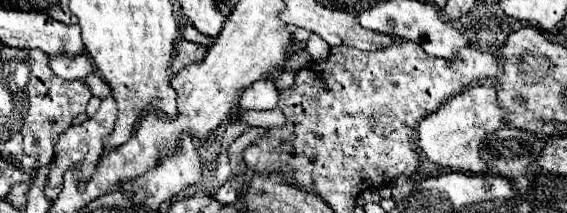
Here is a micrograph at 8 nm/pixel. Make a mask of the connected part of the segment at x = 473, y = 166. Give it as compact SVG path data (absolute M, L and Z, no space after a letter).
M473 85L467 91L451 97L439 111L423 117L417 127L419 153L435 165L451 167L461 173L485 173L487 165L479 157L479 145L487 133L505 125L505 111L497 105L497 93L487 85Z

